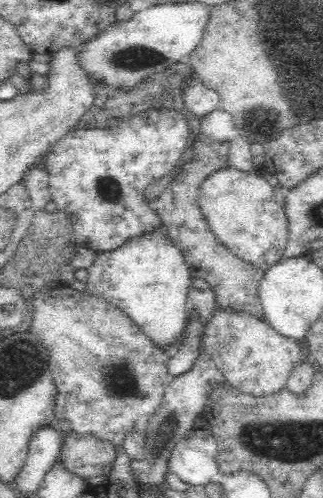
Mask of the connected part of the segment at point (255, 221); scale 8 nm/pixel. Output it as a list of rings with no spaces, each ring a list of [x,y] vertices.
[[[224,165],[215,169],[201,184],[199,194],[200,208],[208,220],[212,232],[234,255],[266,270],[274,265],[281,257],[287,245],[289,233],[289,219],[284,210],[279,210],[274,200],[274,187],[264,177],[260,177],[253,170],[243,171],[231,165]]]

